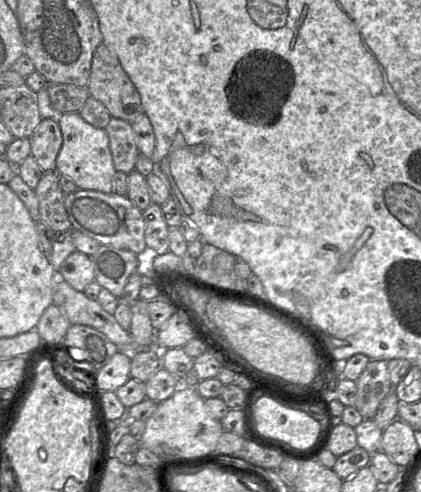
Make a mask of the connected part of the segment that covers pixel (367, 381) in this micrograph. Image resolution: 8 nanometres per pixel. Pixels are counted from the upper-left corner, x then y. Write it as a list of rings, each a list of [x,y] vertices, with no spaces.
[[[370,360],[355,382],[358,389],[355,407],[363,419],[373,419],[382,400],[394,389],[387,361]]]

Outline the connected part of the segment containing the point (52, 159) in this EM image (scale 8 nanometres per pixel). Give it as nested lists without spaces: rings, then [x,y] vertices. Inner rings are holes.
[[[56,118],[42,119],[30,137],[31,152],[44,172],[56,171],[56,159],[62,146],[62,133]]]

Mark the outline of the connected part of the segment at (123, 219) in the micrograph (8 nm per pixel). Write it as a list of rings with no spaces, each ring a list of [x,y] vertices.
[[[78,189],[66,194],[64,206],[73,230],[95,239],[101,245],[130,250],[135,254],[145,252],[143,211],[126,195]]]

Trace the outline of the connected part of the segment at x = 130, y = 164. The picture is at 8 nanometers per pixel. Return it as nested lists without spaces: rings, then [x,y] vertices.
[[[111,117],[105,131],[109,137],[110,150],[116,171],[129,174],[135,169],[139,154],[131,123]]]

